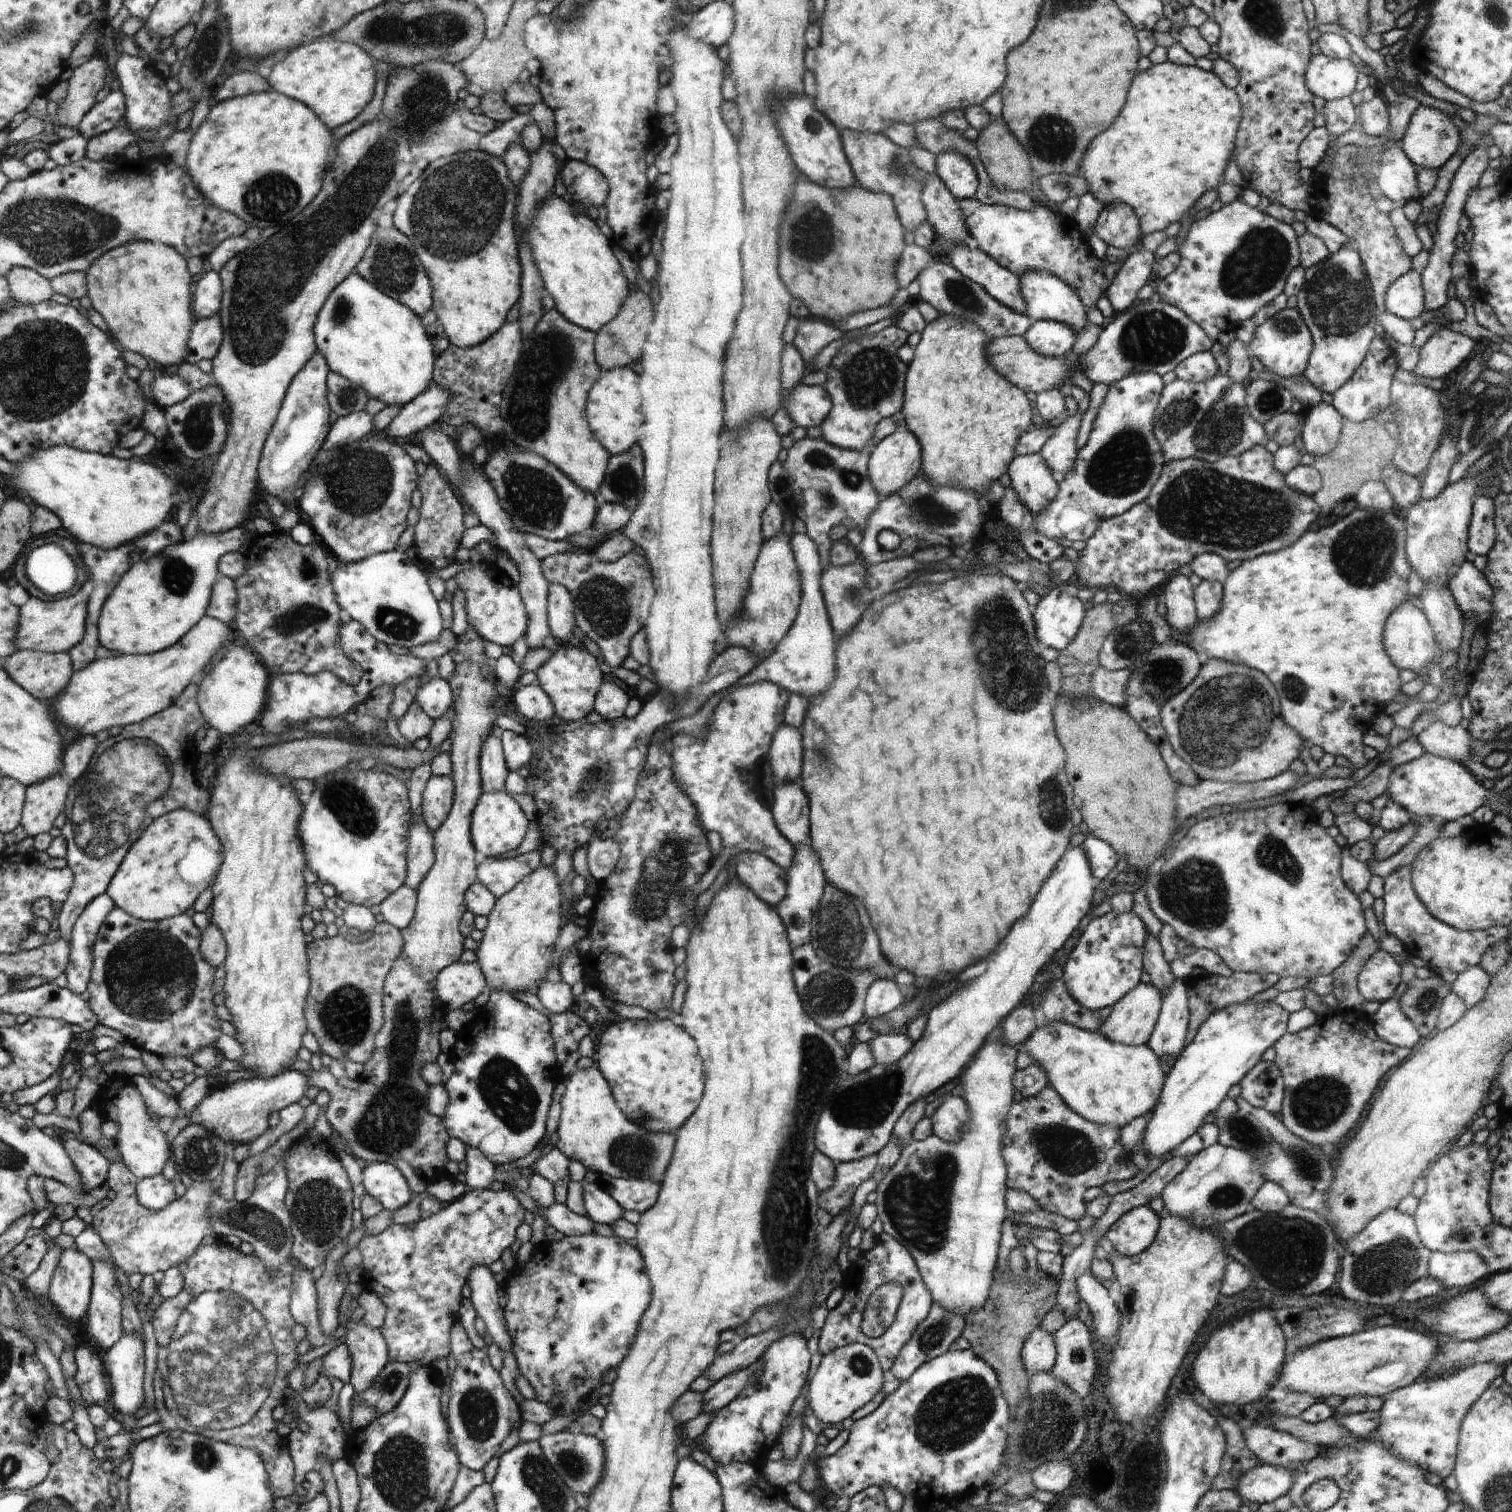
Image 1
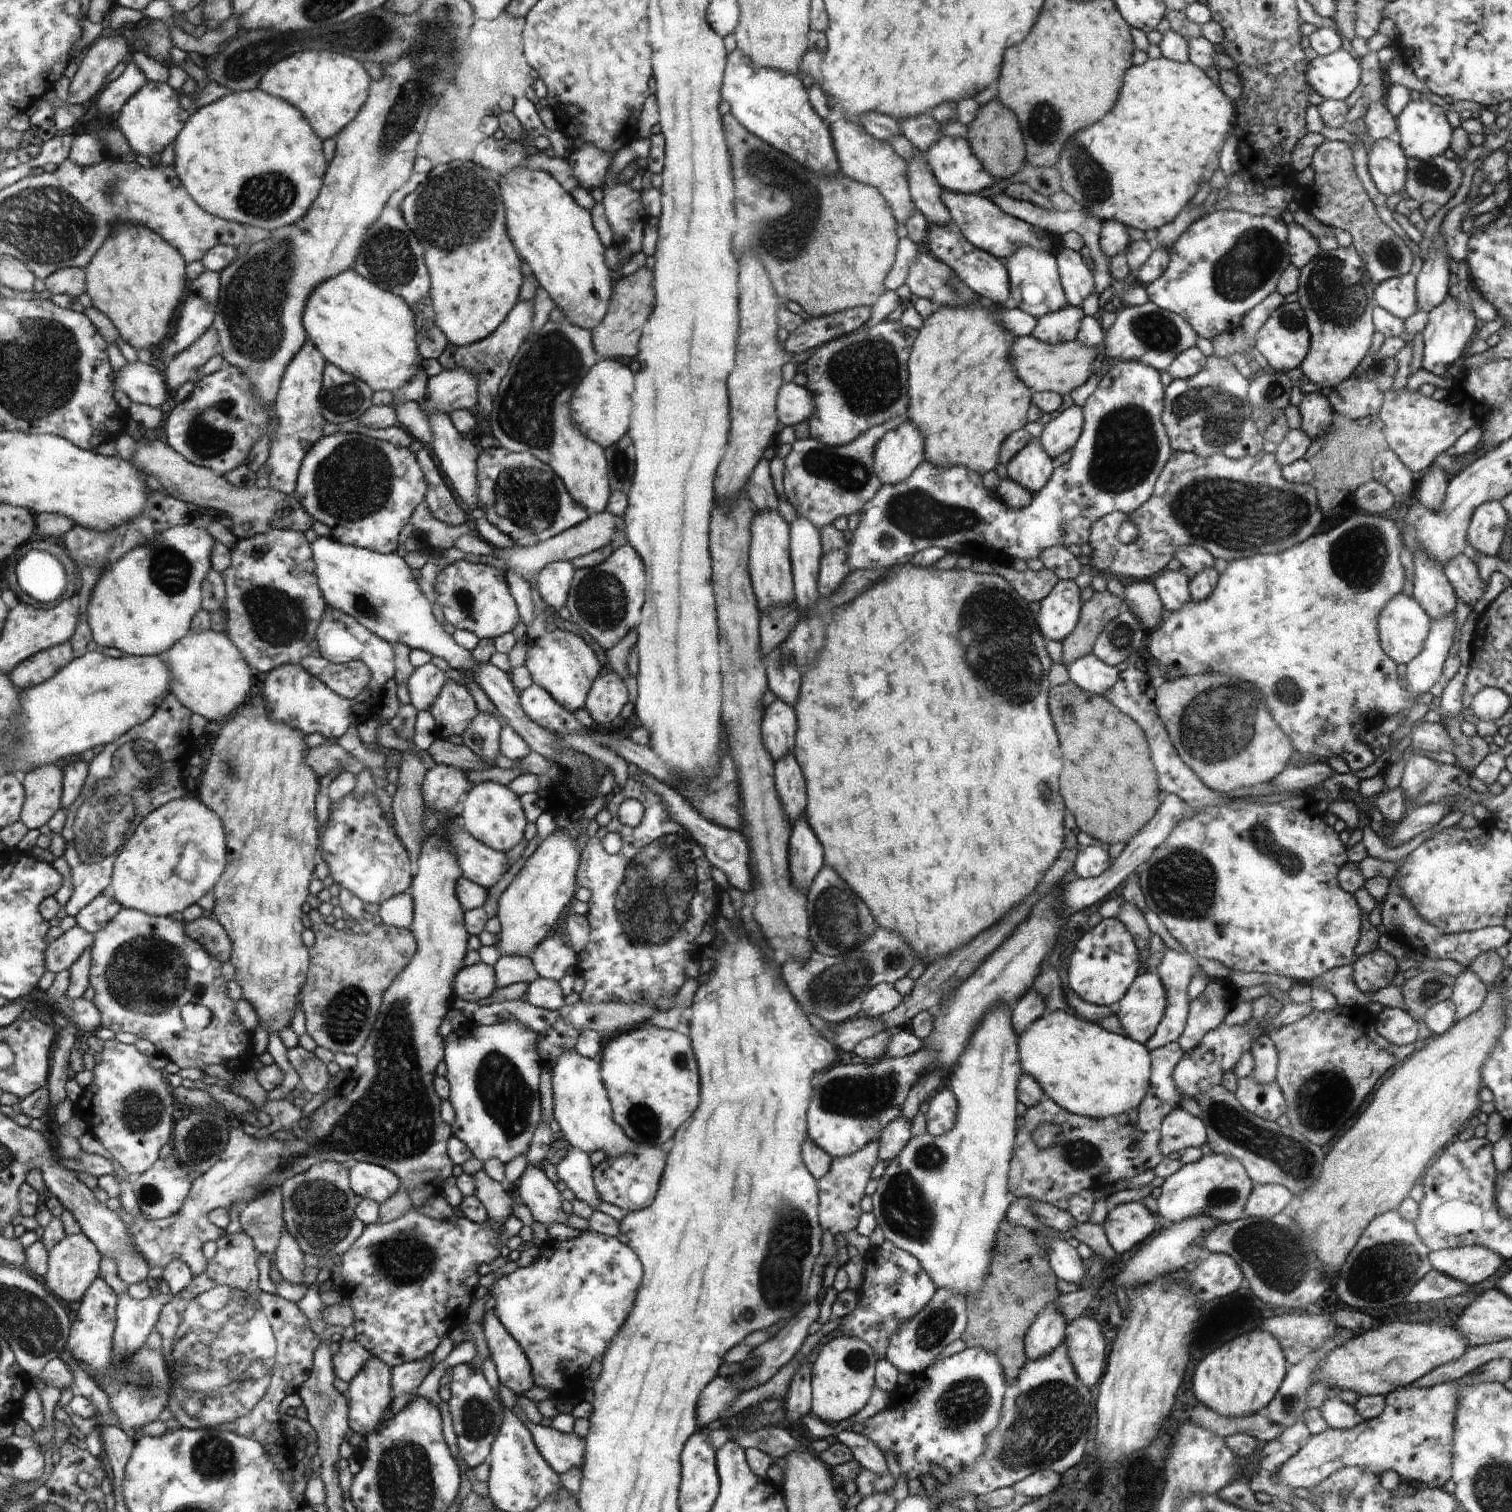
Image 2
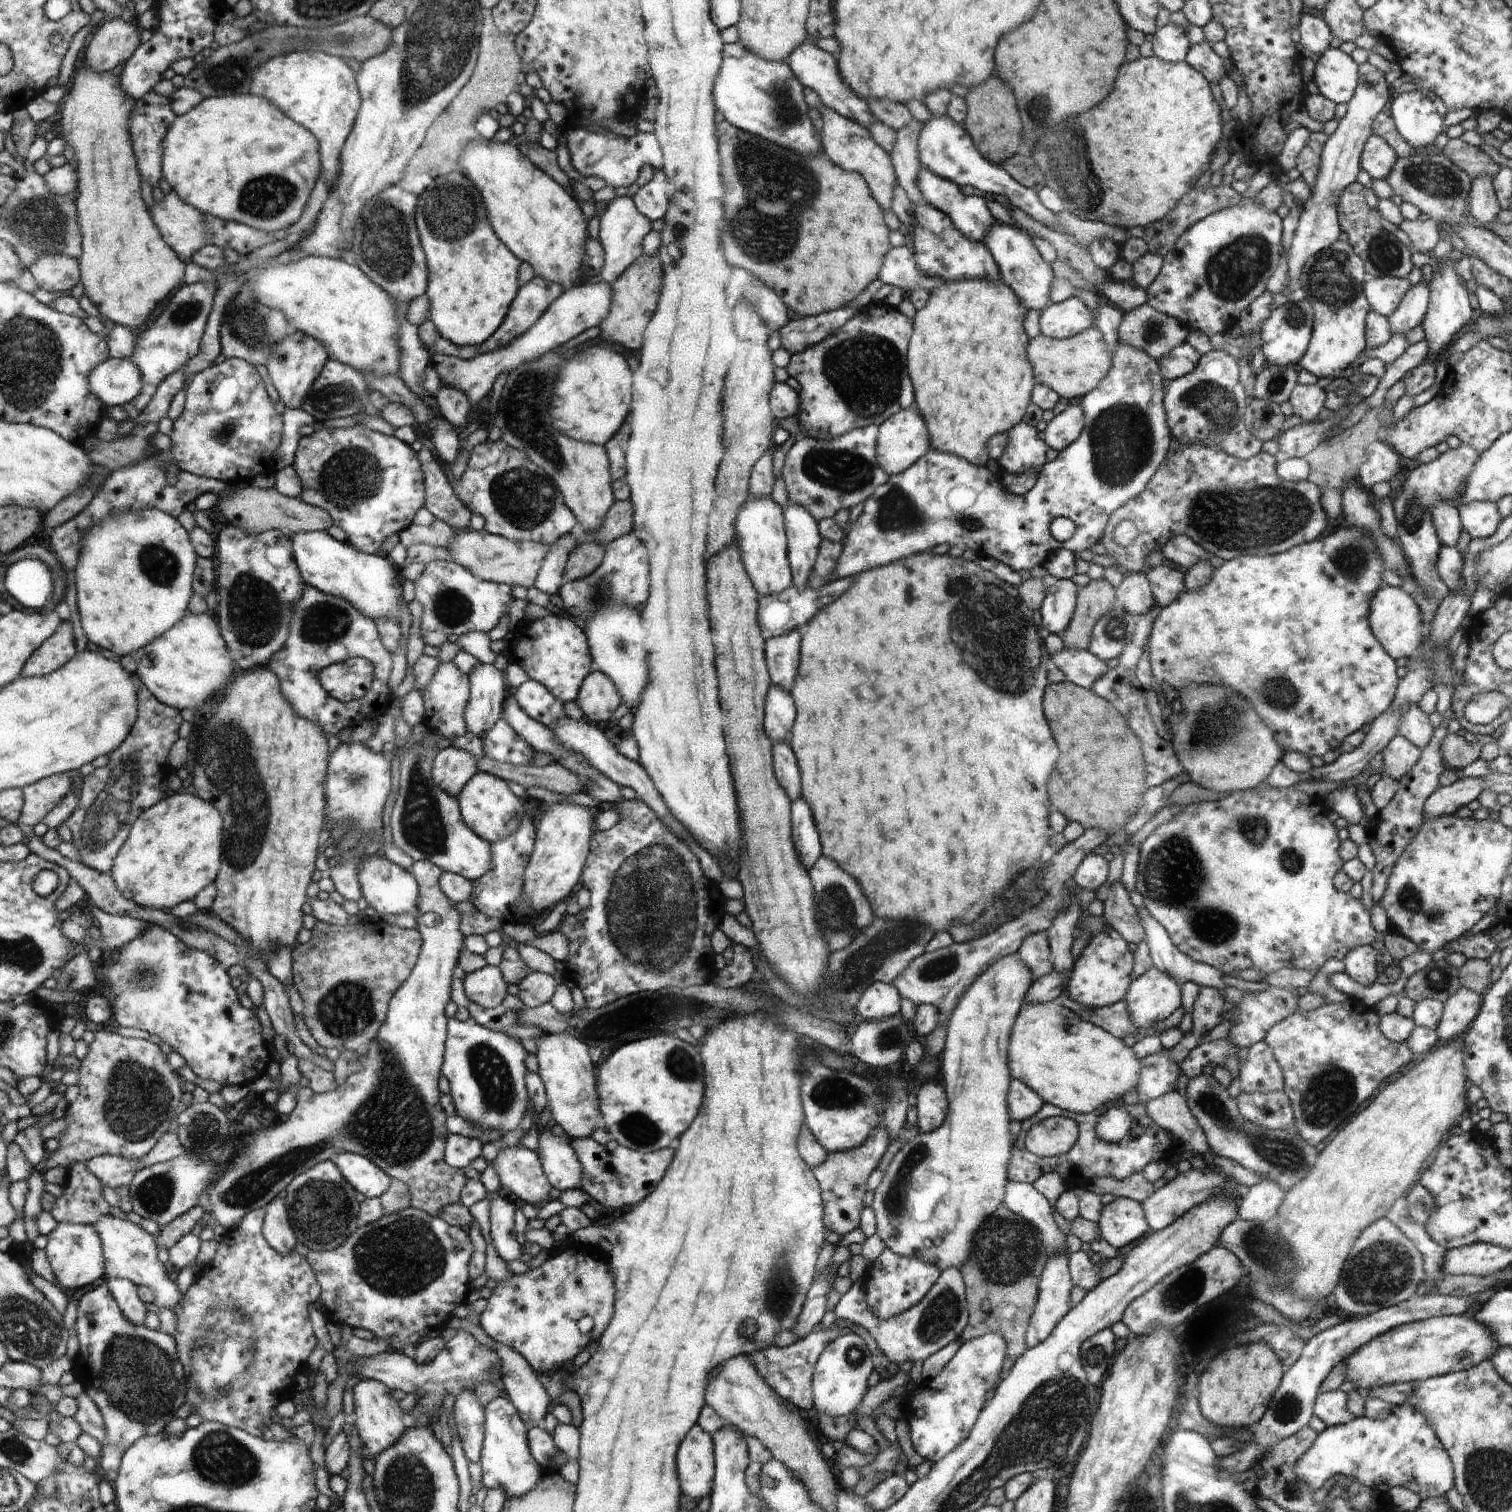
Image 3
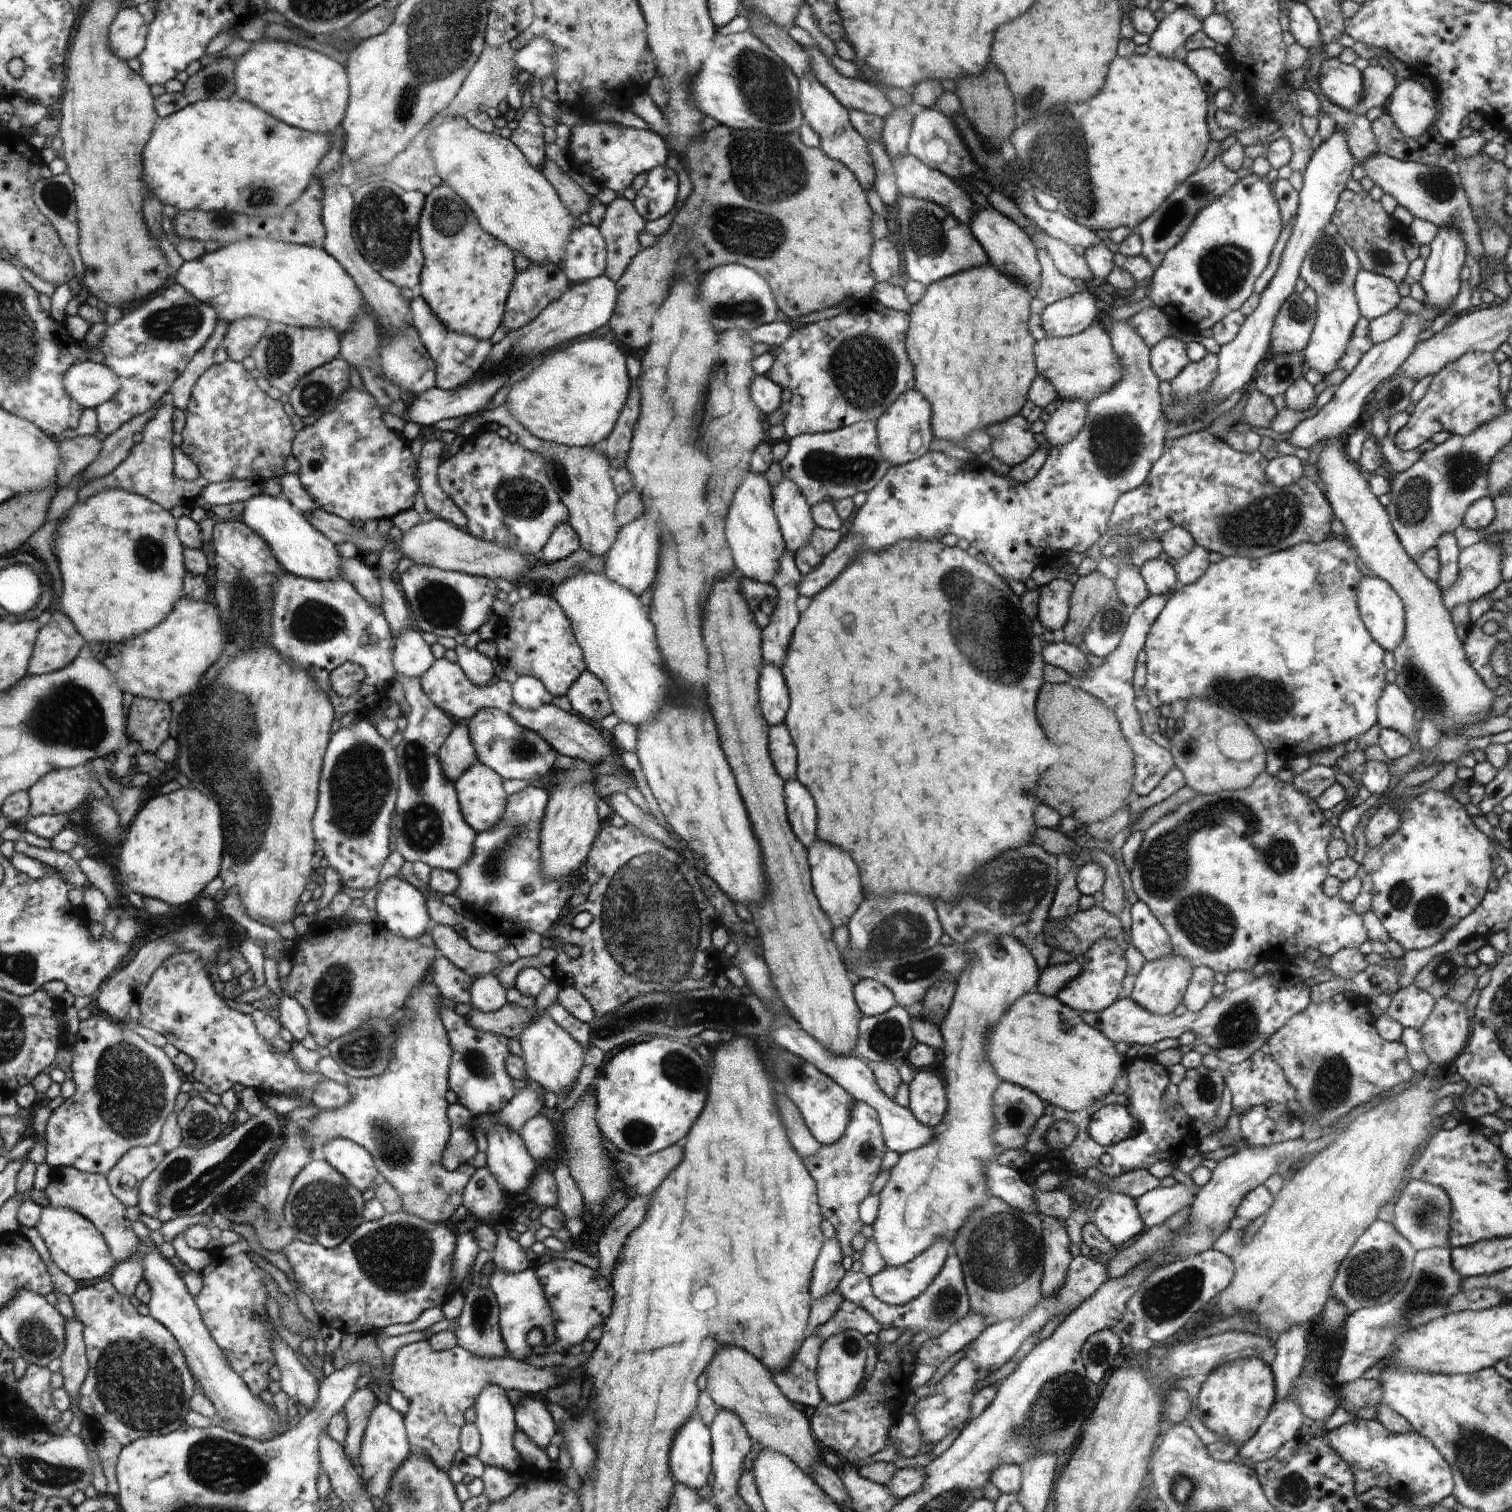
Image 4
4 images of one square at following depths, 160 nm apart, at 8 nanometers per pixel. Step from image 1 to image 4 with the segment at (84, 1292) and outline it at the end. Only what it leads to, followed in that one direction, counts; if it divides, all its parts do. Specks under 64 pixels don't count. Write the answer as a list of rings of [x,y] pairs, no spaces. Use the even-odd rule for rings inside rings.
[[[52,1205],[46,1207],[37,1230],[46,1242],[57,1266],[76,1282],[100,1280],[106,1274],[110,1274],[118,1264],[105,1233],[94,1224],[94,1221],[88,1220],[74,1209],[57,1209]]]

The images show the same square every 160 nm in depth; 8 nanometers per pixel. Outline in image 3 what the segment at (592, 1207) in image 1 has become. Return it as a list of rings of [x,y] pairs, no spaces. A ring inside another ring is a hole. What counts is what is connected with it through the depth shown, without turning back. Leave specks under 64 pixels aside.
[[[550,1126],[540,1130],[538,1152],[545,1176],[555,1190],[581,1189],[582,1166],[577,1154],[570,1142],[552,1134]]]

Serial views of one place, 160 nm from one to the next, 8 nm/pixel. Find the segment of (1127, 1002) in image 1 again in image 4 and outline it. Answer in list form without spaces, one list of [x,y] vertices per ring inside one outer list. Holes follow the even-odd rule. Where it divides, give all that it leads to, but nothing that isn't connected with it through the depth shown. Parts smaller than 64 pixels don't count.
[[[1174,952],[1166,959],[1147,962],[1137,974],[1130,999],[1152,1014],[1169,1015],[1183,1002],[1183,994],[1188,986],[1192,970],[1191,962]]]

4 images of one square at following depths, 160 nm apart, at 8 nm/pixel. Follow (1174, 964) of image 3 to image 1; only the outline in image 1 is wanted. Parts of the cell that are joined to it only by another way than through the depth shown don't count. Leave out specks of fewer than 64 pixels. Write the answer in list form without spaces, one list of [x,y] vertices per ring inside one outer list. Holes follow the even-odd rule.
[[[1175,978],[1169,991],[1163,996],[1161,1009],[1148,1042],[1157,1057],[1177,1058],[1187,1045],[1190,1014],[1187,990],[1188,983]]]

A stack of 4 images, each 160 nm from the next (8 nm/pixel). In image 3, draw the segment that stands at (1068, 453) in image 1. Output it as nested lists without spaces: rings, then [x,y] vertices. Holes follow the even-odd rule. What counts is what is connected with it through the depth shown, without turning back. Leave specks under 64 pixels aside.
[[[1078,401],[1068,403],[1068,408],[1048,422],[1044,438],[1050,449],[1059,453],[1075,443],[1085,429],[1085,412]]]

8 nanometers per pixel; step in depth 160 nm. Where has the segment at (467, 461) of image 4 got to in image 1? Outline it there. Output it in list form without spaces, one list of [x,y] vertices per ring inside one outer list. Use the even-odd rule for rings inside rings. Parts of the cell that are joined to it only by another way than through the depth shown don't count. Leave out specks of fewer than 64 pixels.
[[[497,451],[489,456],[482,471],[495,488],[502,508],[521,532],[550,540],[570,540],[596,525],[600,506],[594,494],[583,489],[546,457],[530,451]]]

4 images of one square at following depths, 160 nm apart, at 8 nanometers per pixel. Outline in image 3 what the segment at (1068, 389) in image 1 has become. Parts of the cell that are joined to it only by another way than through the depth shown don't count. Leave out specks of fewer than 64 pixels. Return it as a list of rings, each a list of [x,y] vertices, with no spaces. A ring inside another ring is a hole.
[[[1145,303],[1124,313],[1117,334],[1120,346],[1136,348],[1158,361],[1183,344],[1189,331],[1178,320]]]

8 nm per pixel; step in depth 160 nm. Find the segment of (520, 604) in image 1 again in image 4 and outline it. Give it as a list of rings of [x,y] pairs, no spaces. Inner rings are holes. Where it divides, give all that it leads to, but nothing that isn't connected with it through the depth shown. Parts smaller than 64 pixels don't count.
[[[415,564],[405,573],[396,574],[406,596],[414,628],[432,632],[436,636],[454,638],[458,634],[472,634],[485,625],[492,614],[492,602],[496,598],[496,584],[492,579],[458,571]]]

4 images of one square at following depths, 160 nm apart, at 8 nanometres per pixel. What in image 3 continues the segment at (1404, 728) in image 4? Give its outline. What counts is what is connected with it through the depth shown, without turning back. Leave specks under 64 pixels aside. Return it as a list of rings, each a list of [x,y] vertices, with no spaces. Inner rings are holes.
[[[1419,706],[1409,708],[1401,718],[1399,735],[1422,750],[1433,736],[1433,727],[1428,715]]]

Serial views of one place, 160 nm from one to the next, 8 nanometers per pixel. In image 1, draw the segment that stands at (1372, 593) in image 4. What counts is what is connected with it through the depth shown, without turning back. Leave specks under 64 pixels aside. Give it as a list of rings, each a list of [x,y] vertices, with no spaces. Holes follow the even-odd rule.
[[[1408,600],[1399,604],[1388,616],[1384,625],[1383,645],[1391,663],[1401,669],[1410,669],[1418,673],[1437,656],[1438,648],[1432,625],[1422,609]]]

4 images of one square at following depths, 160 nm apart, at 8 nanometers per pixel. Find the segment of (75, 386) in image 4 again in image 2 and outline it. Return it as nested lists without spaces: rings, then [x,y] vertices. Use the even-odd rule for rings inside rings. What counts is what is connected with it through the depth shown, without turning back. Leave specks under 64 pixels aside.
[[[137,360],[137,362],[128,362],[124,368],[116,372],[116,386],[120,388],[132,400],[138,404],[149,404],[150,406],[160,408],[165,402],[170,402],[172,395],[164,382],[165,378],[159,375],[159,371],[146,362]]]

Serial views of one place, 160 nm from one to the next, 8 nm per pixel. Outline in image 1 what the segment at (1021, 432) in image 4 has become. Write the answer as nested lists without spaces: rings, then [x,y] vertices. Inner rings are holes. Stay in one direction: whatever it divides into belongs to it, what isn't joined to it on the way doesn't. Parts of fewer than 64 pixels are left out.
[[[1040,453],[1016,455],[1008,476],[1018,498],[1034,516],[1052,503],[1059,491],[1050,467]]]

